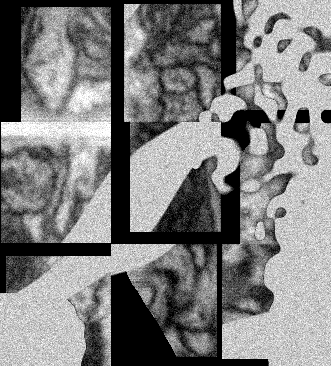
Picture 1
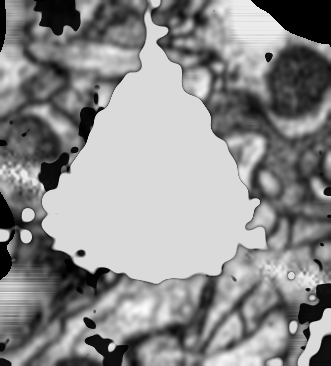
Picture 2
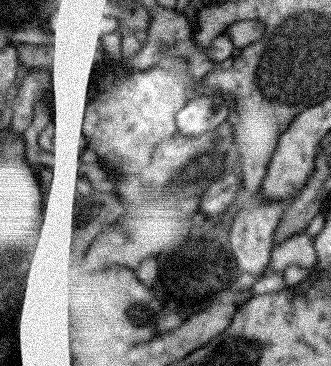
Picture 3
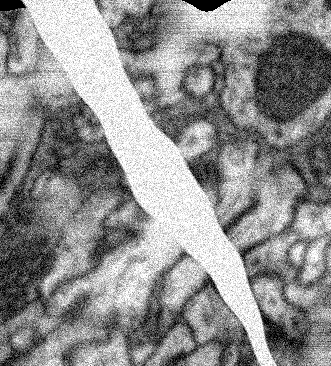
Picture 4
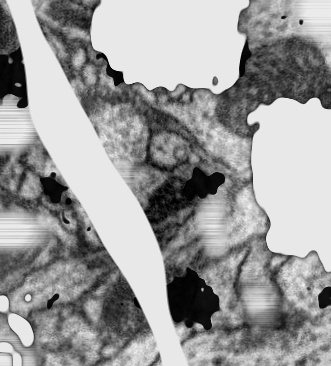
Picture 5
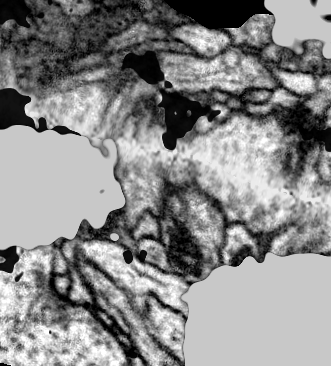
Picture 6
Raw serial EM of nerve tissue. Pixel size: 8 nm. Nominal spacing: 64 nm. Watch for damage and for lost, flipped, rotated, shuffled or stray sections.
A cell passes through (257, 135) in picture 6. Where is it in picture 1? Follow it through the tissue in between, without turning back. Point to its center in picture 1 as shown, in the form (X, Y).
(182, 113)

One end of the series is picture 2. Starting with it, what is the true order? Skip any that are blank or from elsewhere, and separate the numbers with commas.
2, 4, 1, 5, 3, 6

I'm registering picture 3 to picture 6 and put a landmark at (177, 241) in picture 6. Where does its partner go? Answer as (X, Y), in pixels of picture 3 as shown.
(205, 173)

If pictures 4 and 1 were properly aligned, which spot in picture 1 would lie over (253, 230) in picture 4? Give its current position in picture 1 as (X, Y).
(49, 15)

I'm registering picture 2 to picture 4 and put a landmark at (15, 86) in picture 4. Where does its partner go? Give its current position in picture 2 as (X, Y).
(68, 56)

